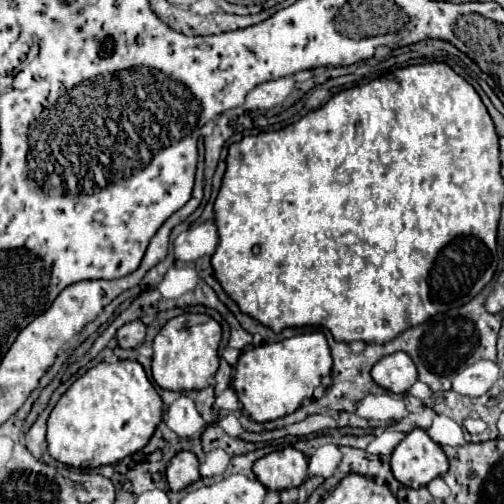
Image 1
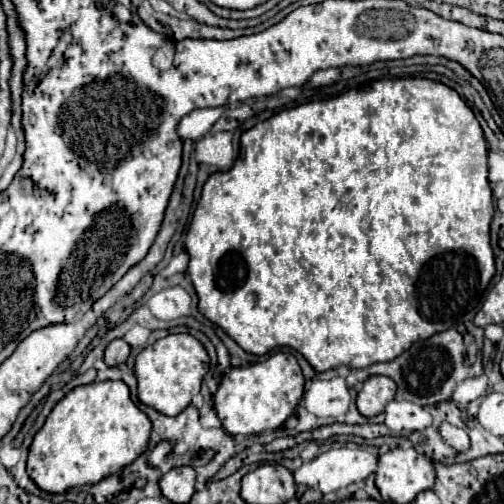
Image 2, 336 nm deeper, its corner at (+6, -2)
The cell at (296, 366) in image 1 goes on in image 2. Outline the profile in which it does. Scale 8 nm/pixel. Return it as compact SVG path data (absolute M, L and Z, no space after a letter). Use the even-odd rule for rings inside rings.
M273 353L263 363L247 367L233 367L223 379L215 393L215 411L223 427L231 435L253 435L267 429L277 429L297 407L303 397L305 377L301 367L291 353Z

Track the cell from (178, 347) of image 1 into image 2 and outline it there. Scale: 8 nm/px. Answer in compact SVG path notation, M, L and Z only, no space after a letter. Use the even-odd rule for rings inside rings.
M171 333L145 347L135 361L135 375L139 381L139 401L157 409L163 415L181 413L201 389L201 381L209 371L207 349L189 333Z

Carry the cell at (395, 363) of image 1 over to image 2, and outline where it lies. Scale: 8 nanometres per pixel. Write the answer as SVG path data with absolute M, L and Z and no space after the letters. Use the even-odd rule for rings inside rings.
M373 375L363 383L357 395L357 409L361 415L371 419L385 411L387 403L395 397L395 393L397 393L397 383L393 383L393 379L385 375Z

